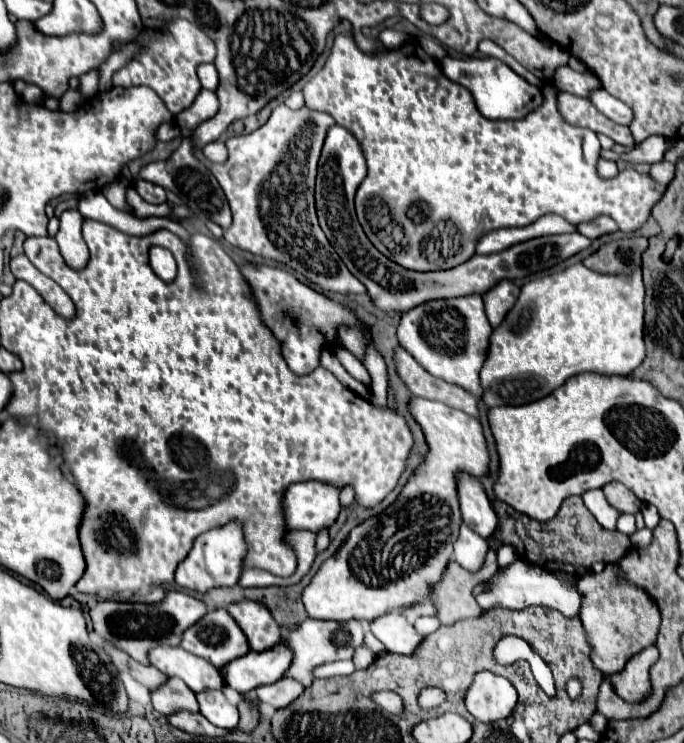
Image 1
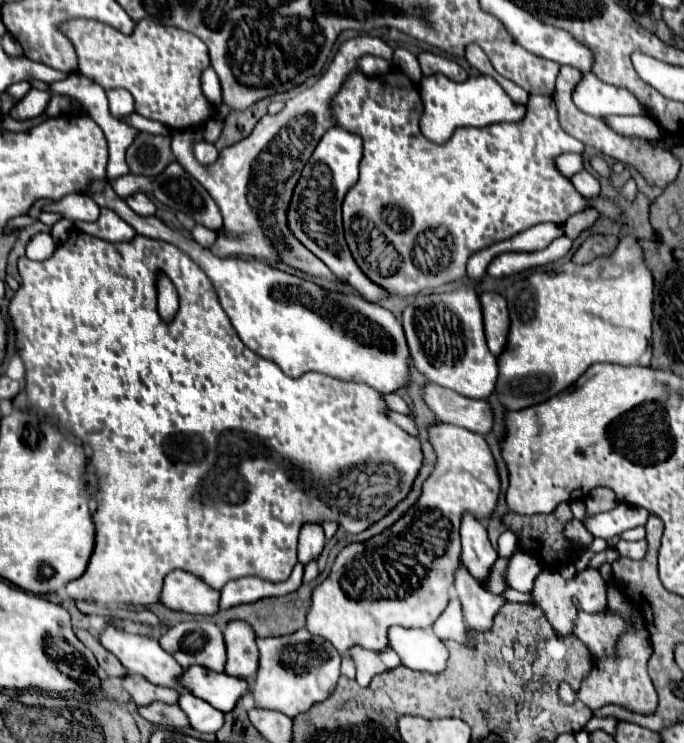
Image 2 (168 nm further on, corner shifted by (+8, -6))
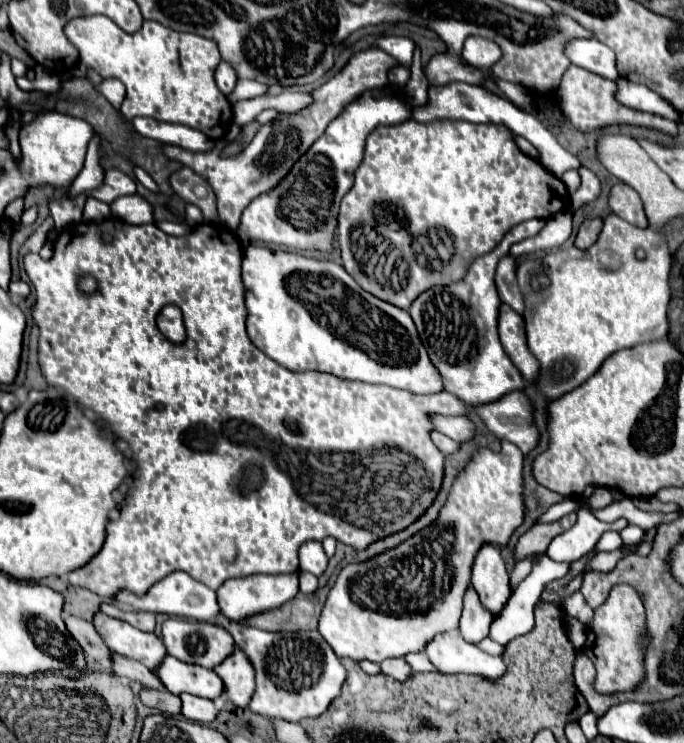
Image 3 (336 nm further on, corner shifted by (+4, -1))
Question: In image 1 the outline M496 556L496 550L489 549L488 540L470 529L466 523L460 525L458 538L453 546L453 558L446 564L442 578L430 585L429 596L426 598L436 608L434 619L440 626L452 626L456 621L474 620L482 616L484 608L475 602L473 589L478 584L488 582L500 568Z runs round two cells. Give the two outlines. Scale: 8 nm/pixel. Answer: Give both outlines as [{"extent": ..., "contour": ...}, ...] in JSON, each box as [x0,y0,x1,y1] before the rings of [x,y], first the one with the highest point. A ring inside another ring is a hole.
[{"extent":[453,522,488,571],"contour":[[[463,522],[453,546],[453,558],[456,562],[468,571],[478,571],[482,568],[488,550],[488,540],[483,539]]]},{"extent":[426,548,500,626],"contour":[[[490,548],[486,552],[482,568],[475,572],[464,569],[454,558],[446,564],[442,578],[430,585],[429,596],[426,598],[436,608],[434,619],[439,622],[440,626],[452,626],[456,621],[474,620],[482,616],[484,608],[480,607],[478,602],[475,602],[473,589],[478,584],[488,582],[494,576],[496,570],[500,568],[496,556],[496,550]]]}]

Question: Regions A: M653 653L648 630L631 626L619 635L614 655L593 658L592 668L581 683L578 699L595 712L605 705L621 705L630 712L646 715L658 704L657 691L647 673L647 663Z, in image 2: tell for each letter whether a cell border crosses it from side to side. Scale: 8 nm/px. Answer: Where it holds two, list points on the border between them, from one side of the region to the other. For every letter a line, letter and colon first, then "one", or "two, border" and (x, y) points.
A: one

